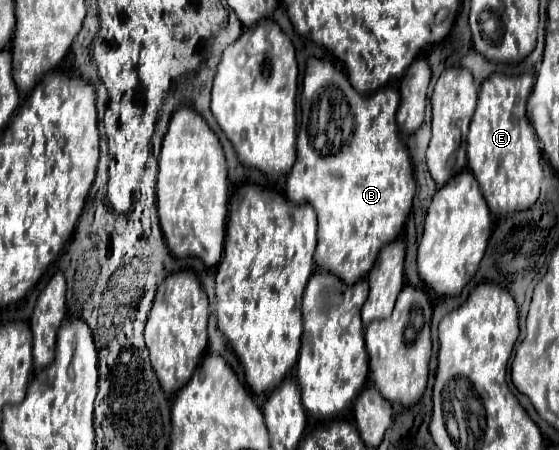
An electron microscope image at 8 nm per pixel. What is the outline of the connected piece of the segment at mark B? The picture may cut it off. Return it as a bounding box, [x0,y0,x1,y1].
[286,58,414,284]

